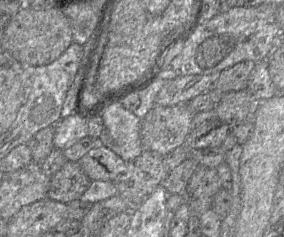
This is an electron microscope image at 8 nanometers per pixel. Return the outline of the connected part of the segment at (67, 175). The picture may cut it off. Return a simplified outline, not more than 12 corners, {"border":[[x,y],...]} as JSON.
{"border":[[66,161],[51,177],[47,197],[68,204],[91,180],[78,162]]}

